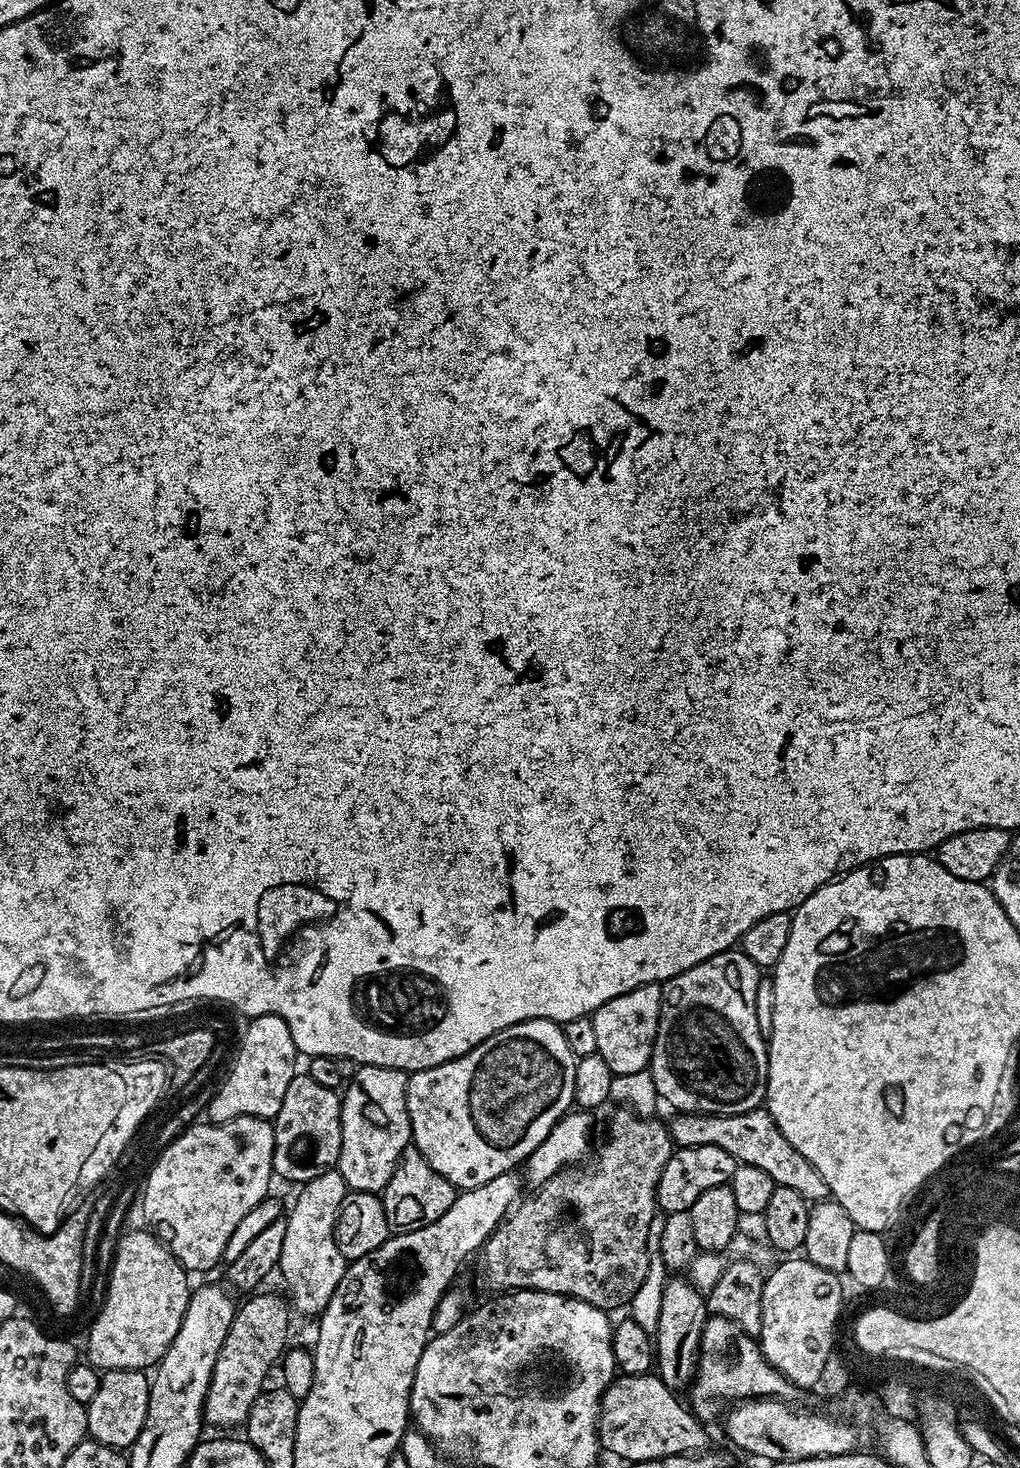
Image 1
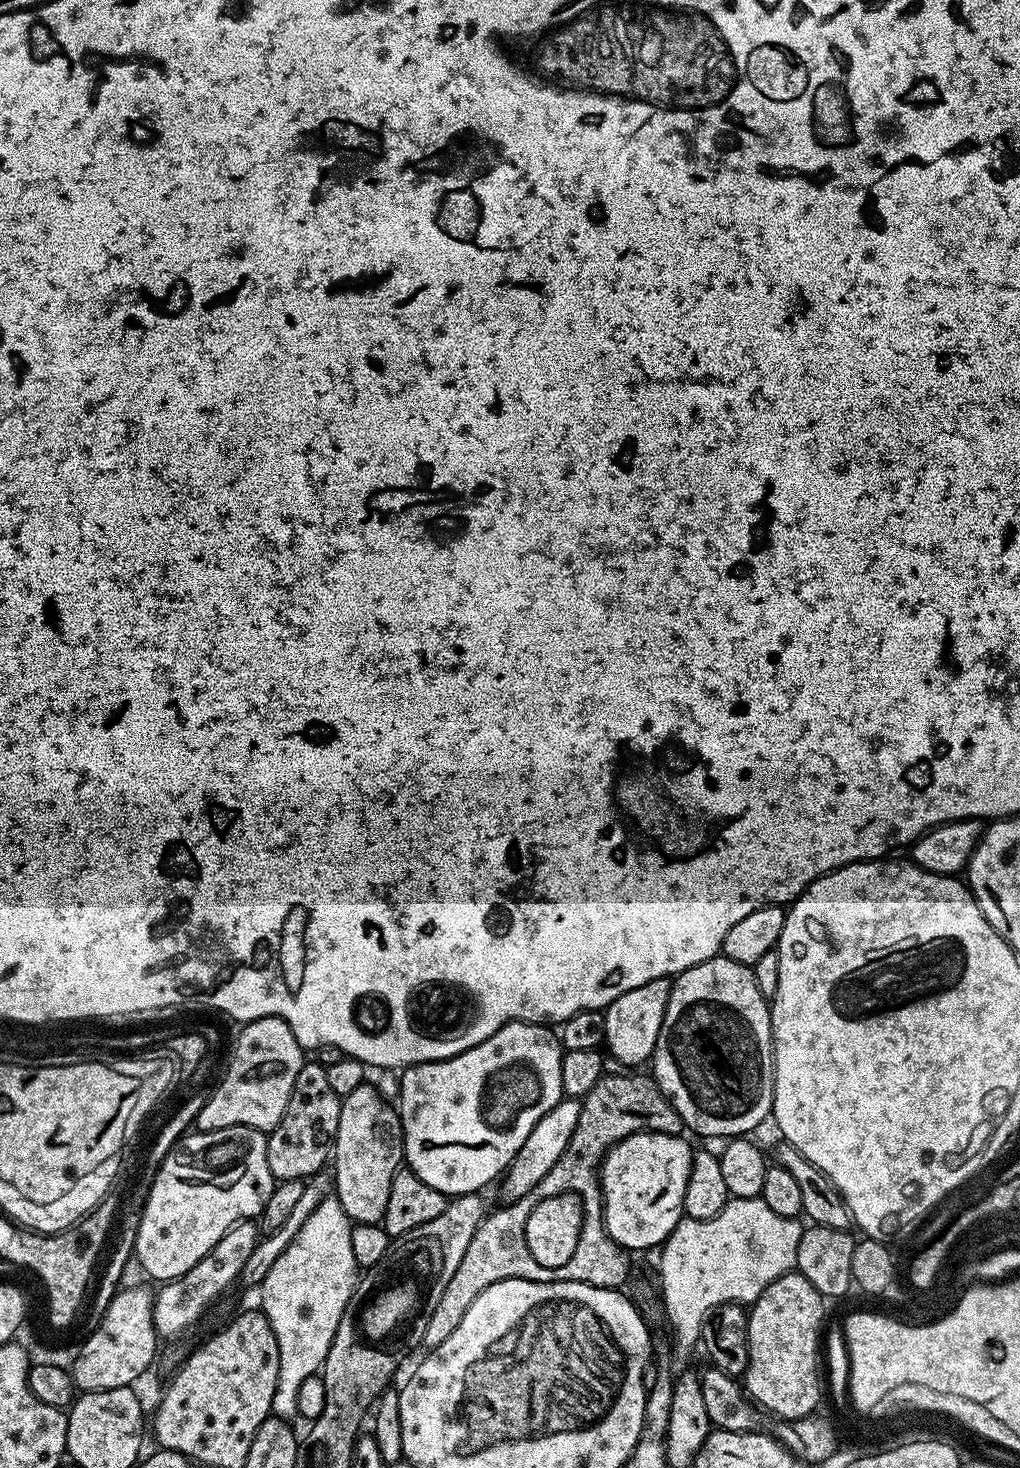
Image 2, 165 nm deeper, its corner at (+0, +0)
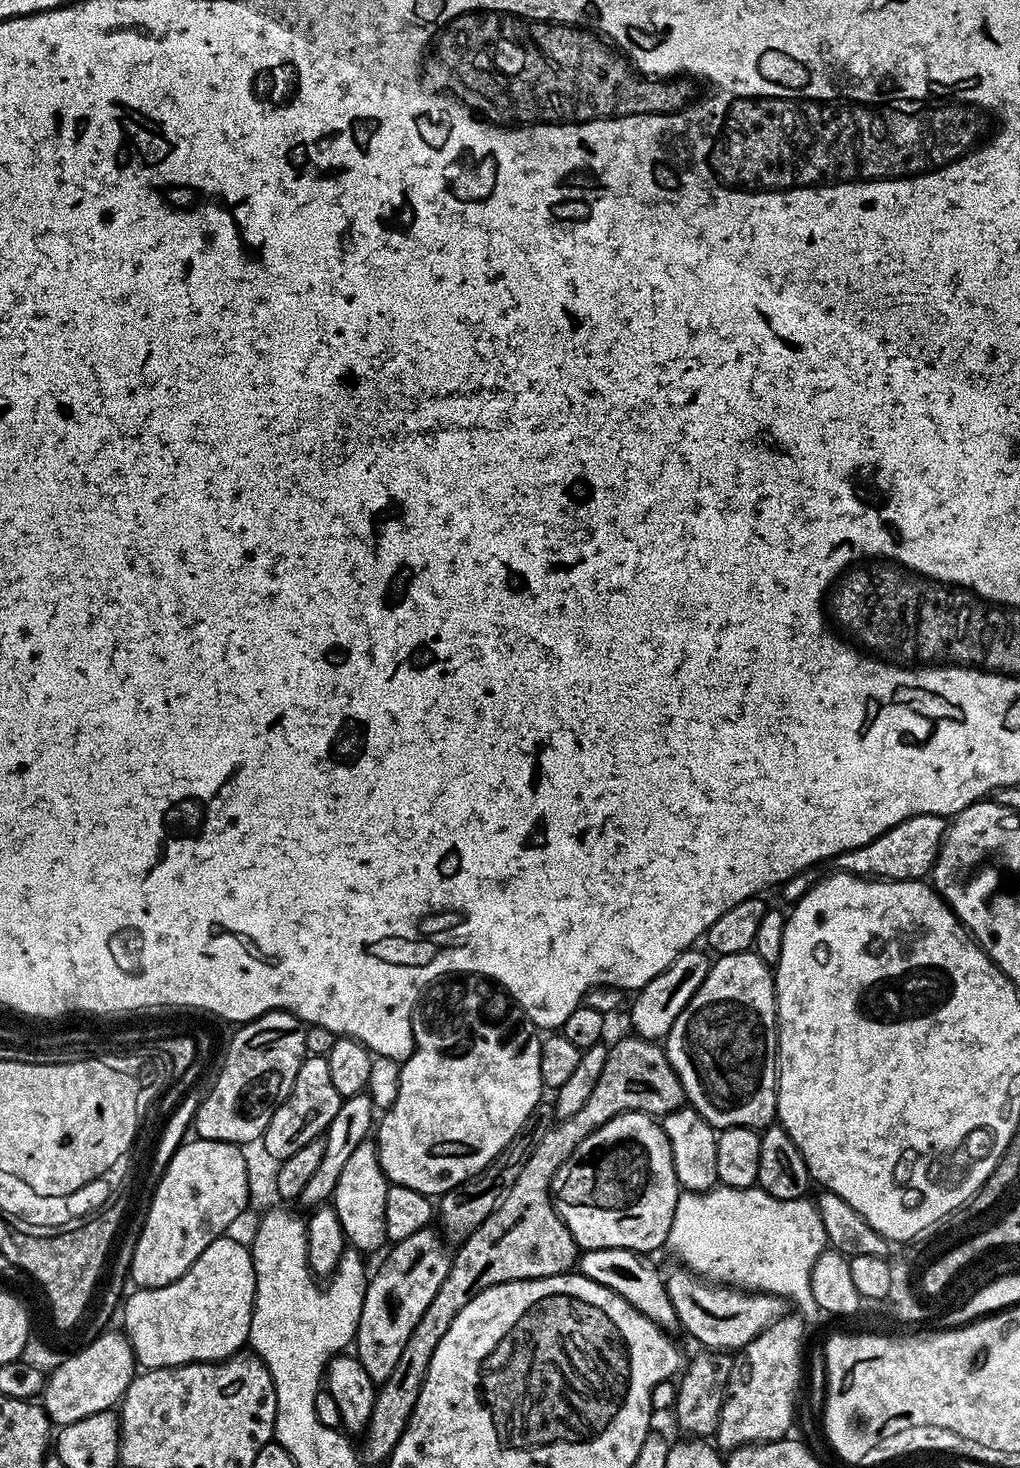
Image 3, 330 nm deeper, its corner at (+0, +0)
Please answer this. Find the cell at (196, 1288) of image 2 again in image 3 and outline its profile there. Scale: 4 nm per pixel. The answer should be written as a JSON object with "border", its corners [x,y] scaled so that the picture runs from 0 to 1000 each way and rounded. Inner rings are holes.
{"border":[[[226,841],[215,842],[171,873],[154,877],[133,877],[125,881],[120,888],[121,907],[129,915],[129,921],[138,933],[173,932],[176,929],[211,929],[231,923],[243,916],[247,890],[251,886],[249,860],[242,847],[226,845]]]}

